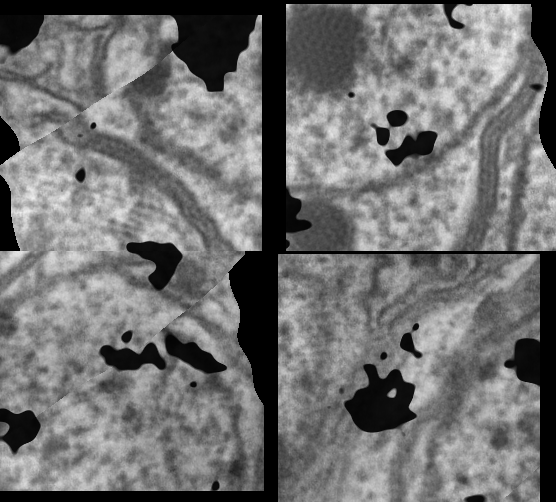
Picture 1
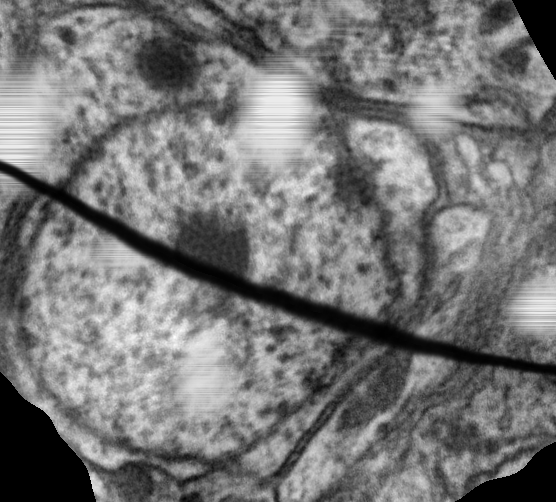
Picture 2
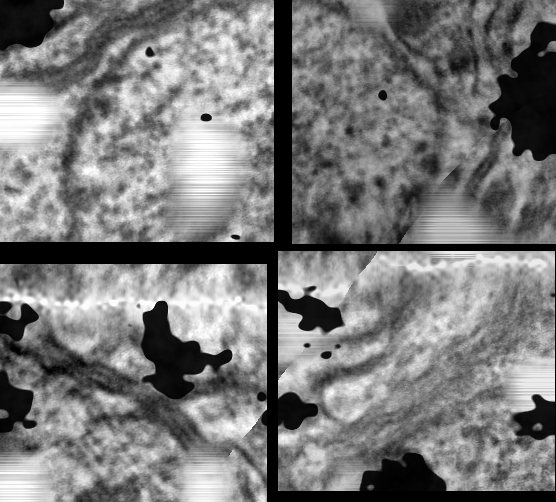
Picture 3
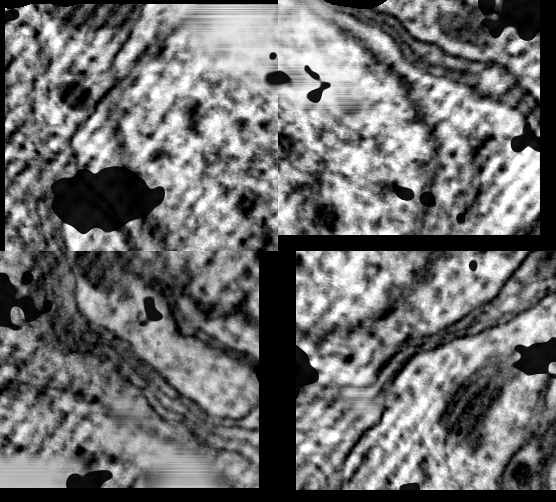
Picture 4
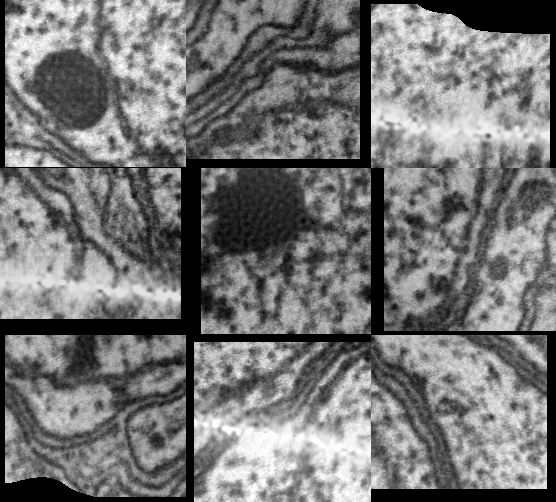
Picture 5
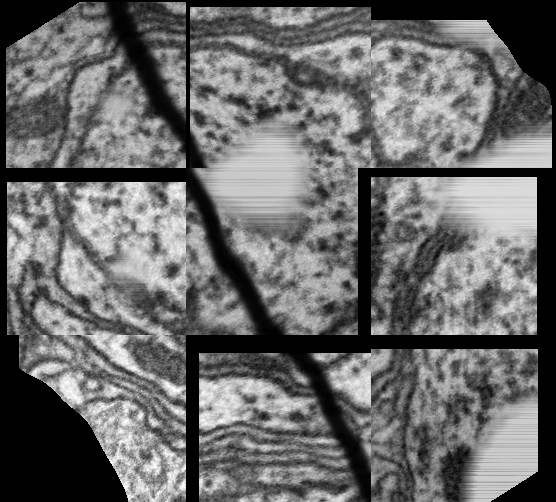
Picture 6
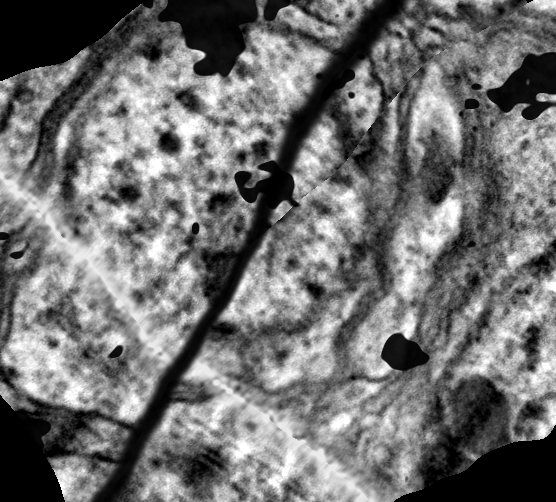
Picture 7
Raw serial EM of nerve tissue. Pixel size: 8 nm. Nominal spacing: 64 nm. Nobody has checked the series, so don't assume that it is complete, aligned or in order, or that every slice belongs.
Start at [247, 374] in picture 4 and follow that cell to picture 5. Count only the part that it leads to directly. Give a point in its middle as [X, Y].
[517, 249]

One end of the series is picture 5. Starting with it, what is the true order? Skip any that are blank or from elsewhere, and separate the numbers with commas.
5, 1, 2, 3, 6, 7, 4

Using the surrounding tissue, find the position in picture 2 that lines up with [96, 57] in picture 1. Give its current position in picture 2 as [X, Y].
[445, 175]

